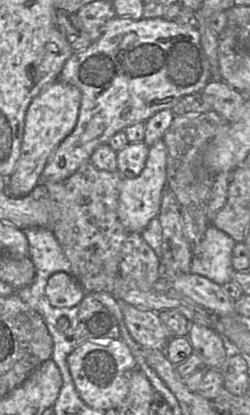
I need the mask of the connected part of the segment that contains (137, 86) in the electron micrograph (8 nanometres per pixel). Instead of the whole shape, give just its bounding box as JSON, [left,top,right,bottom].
[40,17,212,182]

